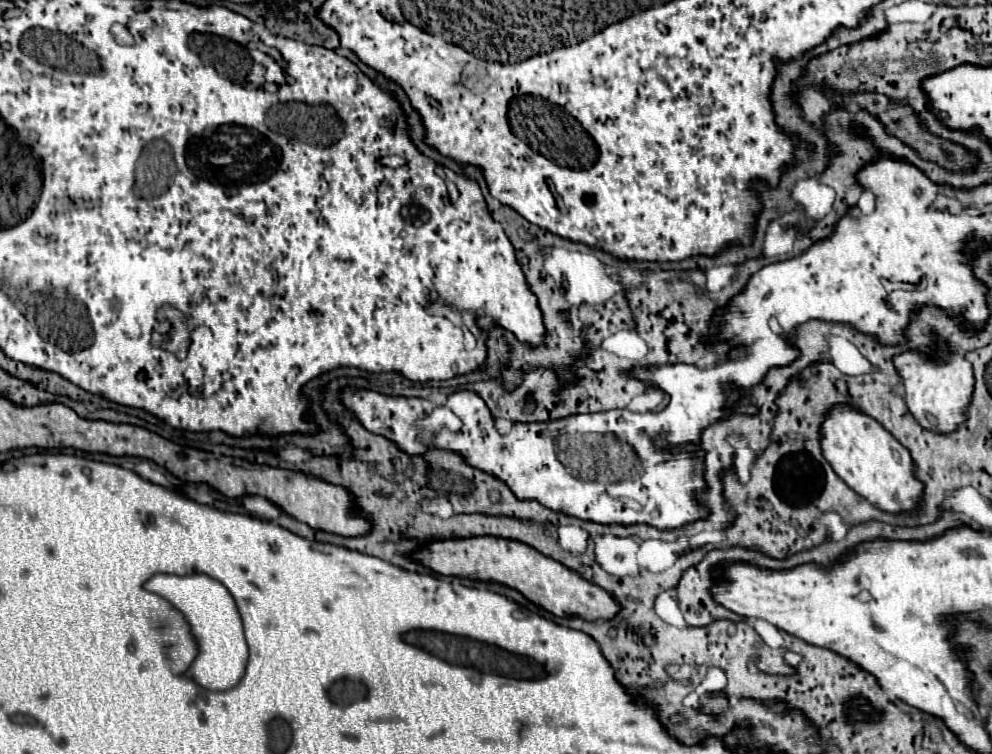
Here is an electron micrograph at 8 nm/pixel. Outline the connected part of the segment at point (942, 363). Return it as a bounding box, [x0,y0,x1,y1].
[892,339,974,433]

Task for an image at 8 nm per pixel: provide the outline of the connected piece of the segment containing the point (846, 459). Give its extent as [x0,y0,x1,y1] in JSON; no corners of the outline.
[818,403,922,513]

